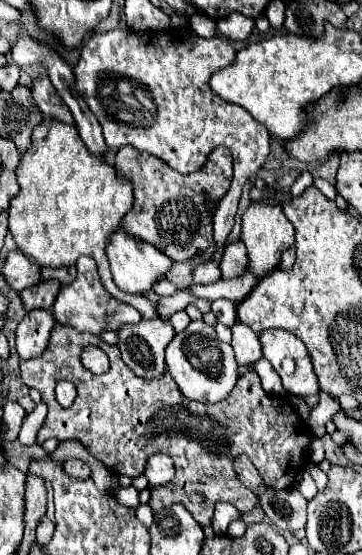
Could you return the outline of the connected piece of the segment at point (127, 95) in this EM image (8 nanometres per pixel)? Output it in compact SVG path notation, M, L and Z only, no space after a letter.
M127 27L123 29L113 29L107 33L93 35L81 51L81 59L75 65L75 85L79 95L87 101L91 111L97 115L105 143L109 151L119 151L125 145L137 147L139 151L149 151L169 163L171 169L179 173L193 173L199 171L207 155L211 153L213 147L225 145L231 149L233 155L233 178L229 190L223 198L219 200L218 207L215 209L215 243L217 251L213 257L221 257L223 249L227 245L227 235L234 225L237 212L237 205L241 196L241 189L247 183L249 177L253 177L265 163L269 155L269 131L263 127L259 121L251 117L249 111L235 103L227 103L225 99L219 99L215 91L209 87L209 77L213 71L221 69L223 65L231 65L235 61L235 47L229 39L225 37L211 37L203 39L199 37L193 29L171 29L167 33L135 33Z

